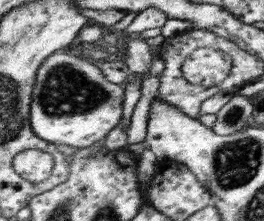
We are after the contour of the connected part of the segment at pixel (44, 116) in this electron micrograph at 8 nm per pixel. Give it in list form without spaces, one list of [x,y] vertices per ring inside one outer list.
[[[63,49],[50,55],[50,58],[46,59],[45,64],[37,71],[37,83],[31,104],[31,124],[34,133],[48,142],[81,149],[103,141],[122,122],[122,108],[124,108],[124,87],[106,80],[100,67],[94,66],[88,58],[84,60],[84,58],[72,56]]]

